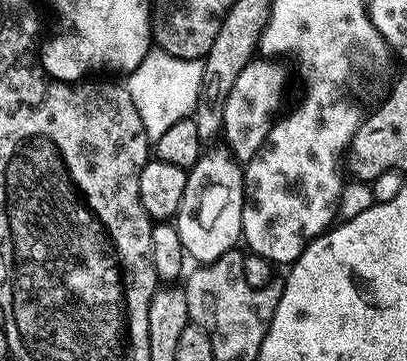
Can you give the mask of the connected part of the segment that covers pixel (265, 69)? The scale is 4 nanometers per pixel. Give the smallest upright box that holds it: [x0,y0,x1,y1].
[223,62,285,165]

